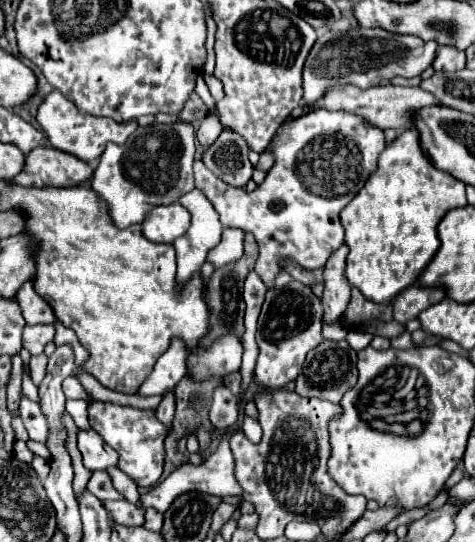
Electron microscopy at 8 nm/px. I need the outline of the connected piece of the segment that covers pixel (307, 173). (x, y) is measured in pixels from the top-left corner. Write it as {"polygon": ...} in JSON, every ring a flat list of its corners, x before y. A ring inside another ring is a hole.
{"polygon":[[319,109,281,125,271,145,275,165,255,191,225,185,207,171,201,159,195,161,195,187,215,205,223,227,237,227,255,235,259,243,255,271,269,287,279,273,279,259,291,257,313,271,325,267,329,255,345,243,339,213,377,169,379,153,385,149,385,135,359,115],[339,171,345,171,345,179,341,183,331,181]]}

